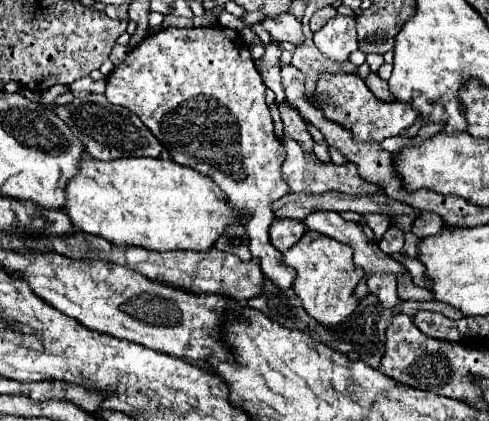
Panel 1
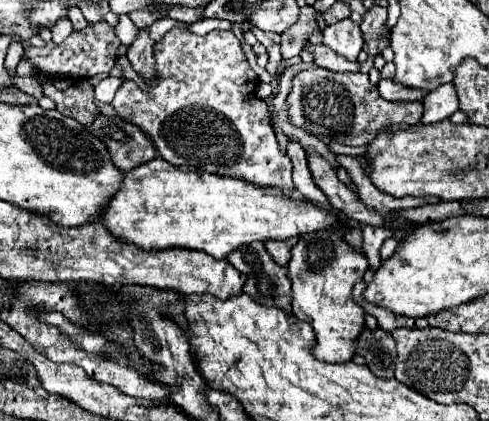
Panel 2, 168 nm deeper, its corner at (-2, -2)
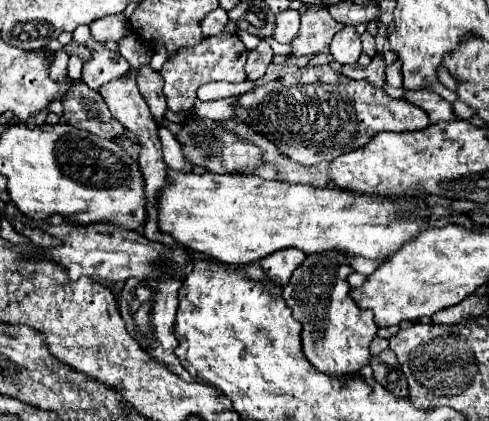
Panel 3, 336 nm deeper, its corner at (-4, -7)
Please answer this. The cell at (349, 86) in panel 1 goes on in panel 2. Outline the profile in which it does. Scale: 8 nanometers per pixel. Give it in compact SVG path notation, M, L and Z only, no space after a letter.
M322 67L300 71L292 81L288 95L290 121L306 131L318 135L324 143L338 141L342 145L362 147L374 141L382 129L400 123L418 123L422 117L420 101L386 101L378 95L376 85L368 81L364 73L332 73Z

